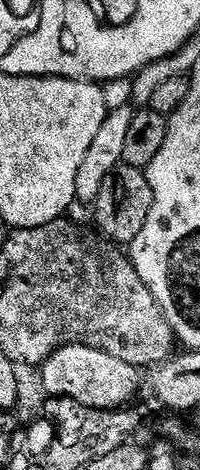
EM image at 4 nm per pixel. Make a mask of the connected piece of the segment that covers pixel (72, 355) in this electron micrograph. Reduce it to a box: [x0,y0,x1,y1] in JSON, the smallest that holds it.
[41,345,141,409]

